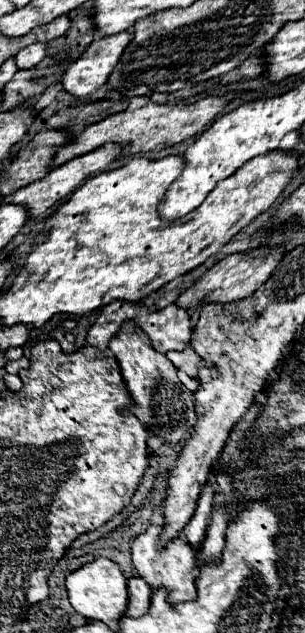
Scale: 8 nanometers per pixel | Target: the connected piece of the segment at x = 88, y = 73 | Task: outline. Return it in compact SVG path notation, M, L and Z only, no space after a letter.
M125 32L93 40L77 62L67 66L67 72L61 80L63 88L77 98L87 98L91 92L99 90L113 72L113 66L117 66L131 38L133 36Z

